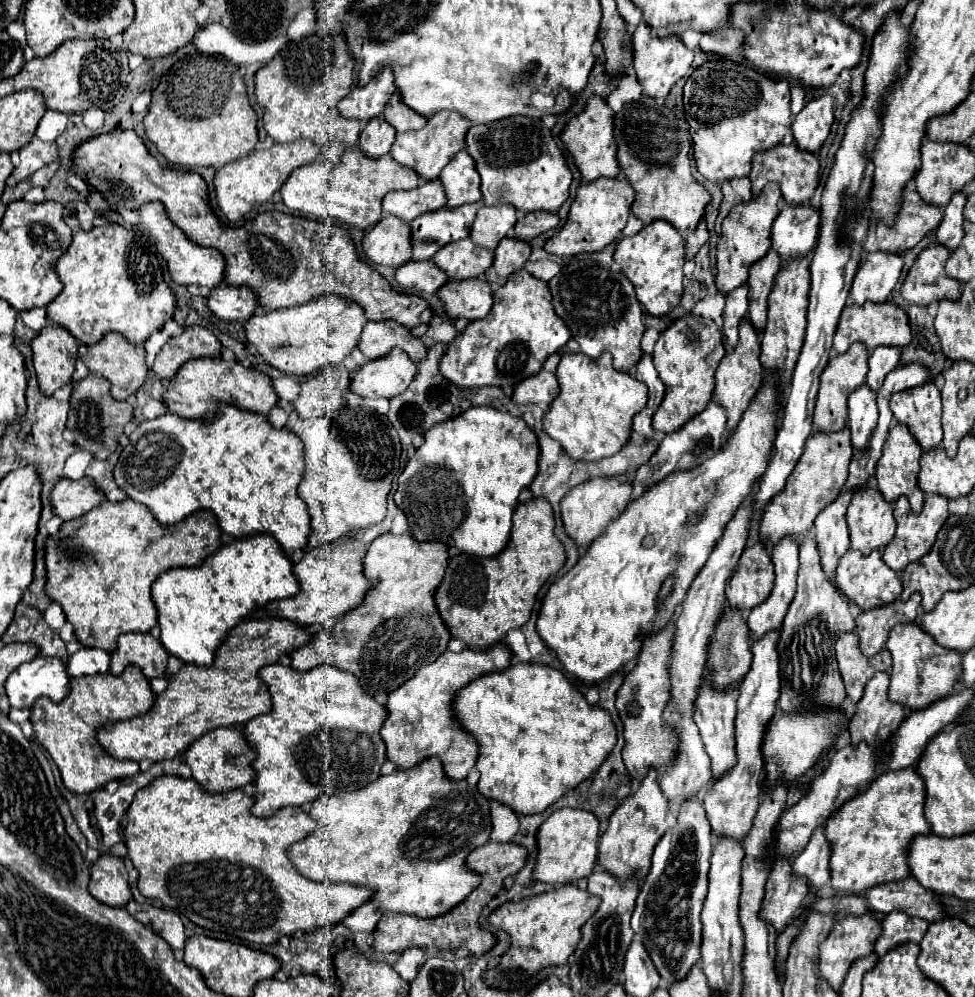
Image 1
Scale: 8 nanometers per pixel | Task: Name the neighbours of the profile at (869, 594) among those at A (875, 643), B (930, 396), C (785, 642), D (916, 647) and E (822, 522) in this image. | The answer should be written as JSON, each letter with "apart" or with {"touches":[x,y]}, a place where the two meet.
{"A":{"touches":[881,605]},"B":"apart","C":{"touches":[842,592]},"D":"apart","E":{"touches":[837,564]}}

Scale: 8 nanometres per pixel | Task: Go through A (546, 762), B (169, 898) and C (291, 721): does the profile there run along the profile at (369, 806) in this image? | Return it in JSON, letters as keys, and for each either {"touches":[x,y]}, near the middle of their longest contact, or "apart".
{"A":{"touches":[482,794]},"B":{"touches":[318,880]},"C":{"touches":[346,792]}}

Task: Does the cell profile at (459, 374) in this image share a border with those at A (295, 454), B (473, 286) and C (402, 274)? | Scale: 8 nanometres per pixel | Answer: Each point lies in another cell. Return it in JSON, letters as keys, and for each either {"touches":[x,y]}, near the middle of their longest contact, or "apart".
{"A":"apart","B":{"touches":[489,309]},"C":"apart"}

